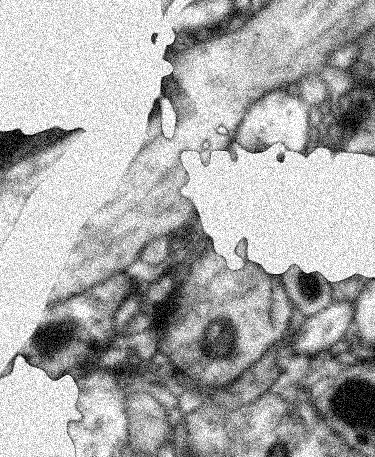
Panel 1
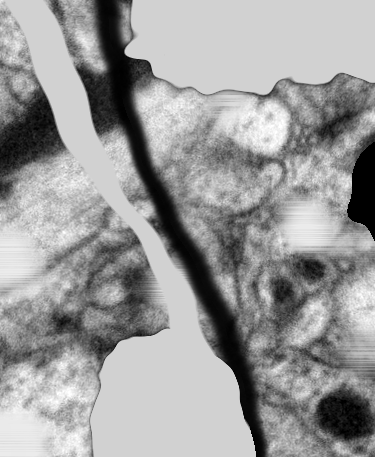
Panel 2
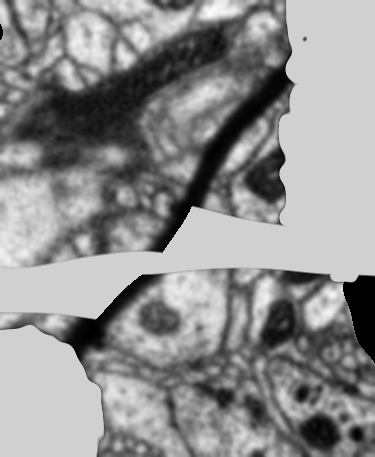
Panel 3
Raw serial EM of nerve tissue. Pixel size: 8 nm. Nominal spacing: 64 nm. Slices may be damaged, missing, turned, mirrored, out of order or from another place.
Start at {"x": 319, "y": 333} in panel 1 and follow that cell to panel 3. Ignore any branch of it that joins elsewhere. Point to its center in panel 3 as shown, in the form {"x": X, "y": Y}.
{"x": 320, "y": 311}

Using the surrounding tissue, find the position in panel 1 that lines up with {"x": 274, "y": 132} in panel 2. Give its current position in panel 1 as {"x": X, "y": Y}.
{"x": 296, "y": 126}

